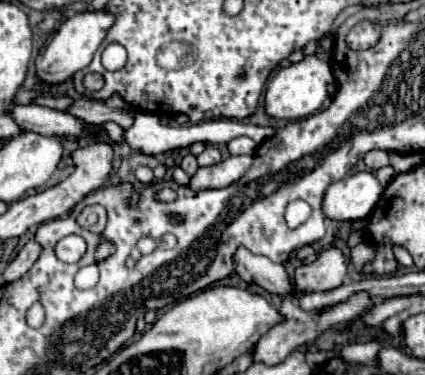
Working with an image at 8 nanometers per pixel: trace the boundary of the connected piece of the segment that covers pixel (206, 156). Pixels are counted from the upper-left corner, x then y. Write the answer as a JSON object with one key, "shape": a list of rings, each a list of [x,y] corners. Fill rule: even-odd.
{"shape":[[[206,145],[206,149],[198,155],[198,165],[200,167],[208,167],[220,161],[220,151],[214,145]]]}

